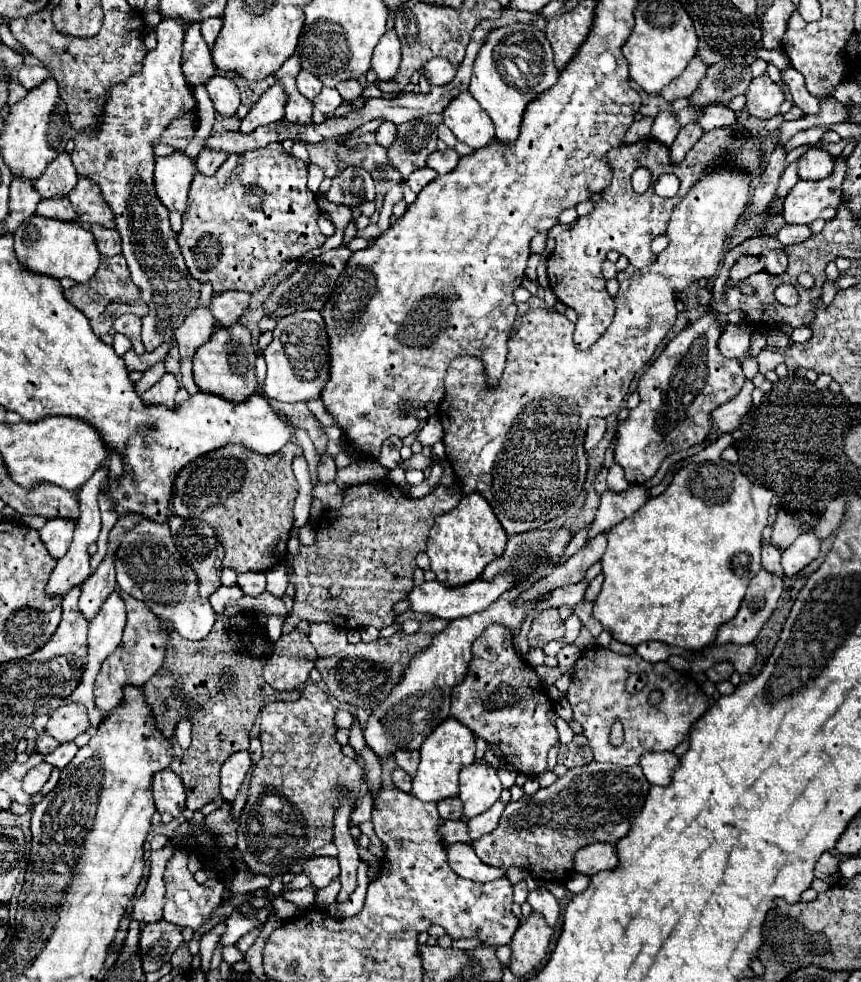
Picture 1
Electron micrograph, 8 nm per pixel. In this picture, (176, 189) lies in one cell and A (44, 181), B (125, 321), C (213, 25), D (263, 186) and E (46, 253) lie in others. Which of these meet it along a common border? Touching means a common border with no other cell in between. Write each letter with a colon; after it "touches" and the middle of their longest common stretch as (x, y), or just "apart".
A: apart
B: apart
C: apart
D: touches (188, 192)
E: apart

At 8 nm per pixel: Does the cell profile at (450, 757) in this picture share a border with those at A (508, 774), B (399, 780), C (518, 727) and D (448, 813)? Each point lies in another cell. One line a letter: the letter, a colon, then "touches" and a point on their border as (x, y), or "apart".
A: apart
B: touches (411, 785)
C: touches (463, 723)
D: touches (445, 799)

